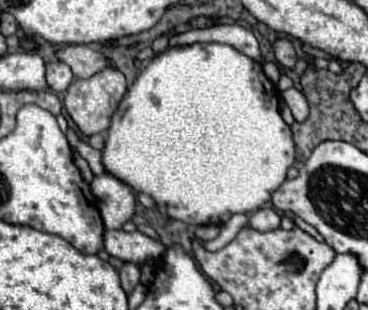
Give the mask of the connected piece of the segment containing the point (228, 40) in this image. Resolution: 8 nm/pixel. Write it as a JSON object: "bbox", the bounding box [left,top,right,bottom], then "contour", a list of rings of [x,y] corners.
{"bbox":[171,24,261,62],"contour":[[[217,24],[217,26],[207,26],[207,28],[193,28],[189,32],[181,32],[171,38],[171,46],[185,46],[185,44],[195,44],[195,42],[229,44],[241,54],[249,56],[251,60],[255,62],[261,60],[257,38],[239,24]]]}

